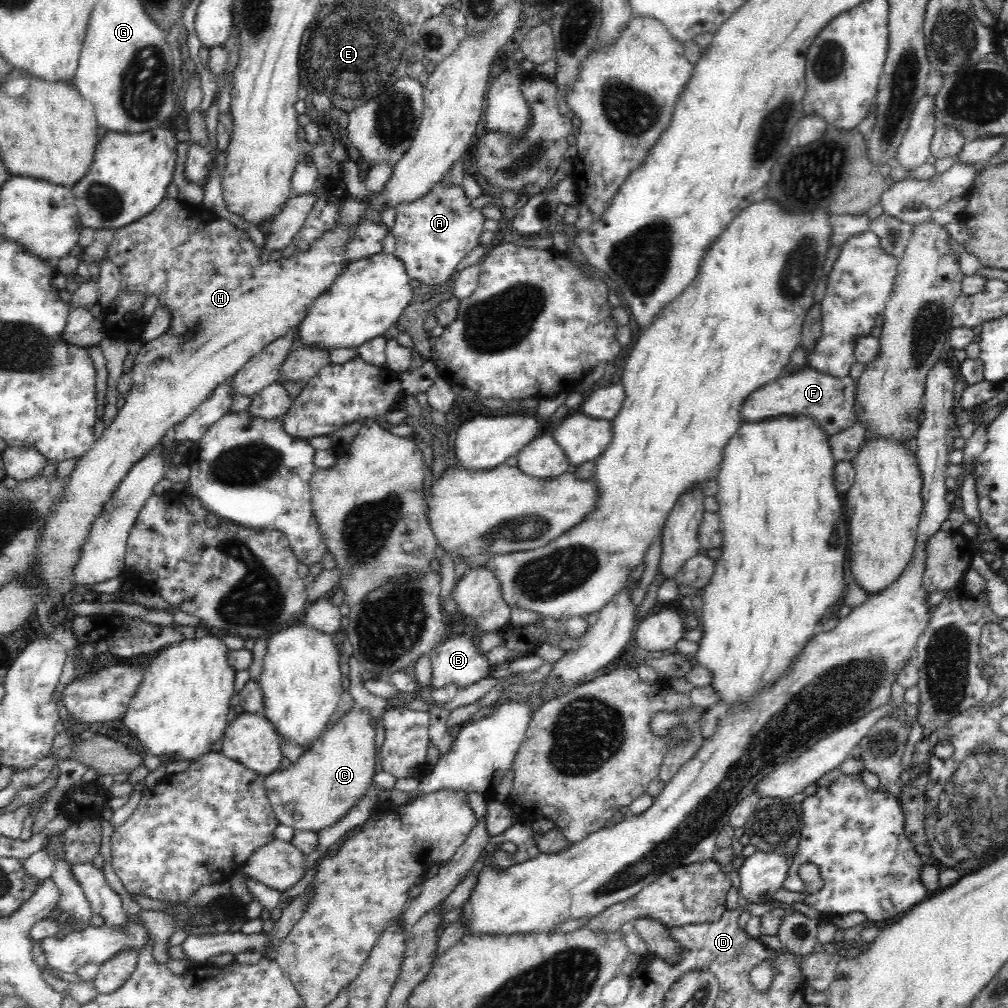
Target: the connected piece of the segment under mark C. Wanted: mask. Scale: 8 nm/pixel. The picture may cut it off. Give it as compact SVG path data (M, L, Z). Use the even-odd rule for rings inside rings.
M352 709L332 724L295 763L264 777L266 796L279 824L315 833L336 824L373 784L375 727L368 711Z

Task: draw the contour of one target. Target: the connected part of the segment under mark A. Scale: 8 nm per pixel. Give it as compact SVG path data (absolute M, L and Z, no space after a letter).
M440 180L424 196L395 206L395 222L391 229L395 236L394 254L404 263L410 280L433 286L446 284L458 263L480 244L478 238L485 230L485 221L482 209L472 207L461 185Z

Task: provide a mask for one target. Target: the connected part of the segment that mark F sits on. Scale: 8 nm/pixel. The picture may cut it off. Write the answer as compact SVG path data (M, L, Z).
M809 367L784 376L751 392L741 404L740 418L743 423L757 423L778 415L808 415L822 427L828 436L838 434L856 423L856 385L852 377L834 377Z

